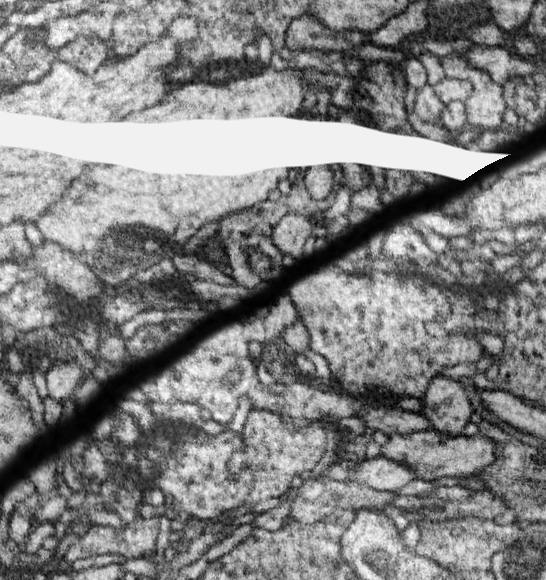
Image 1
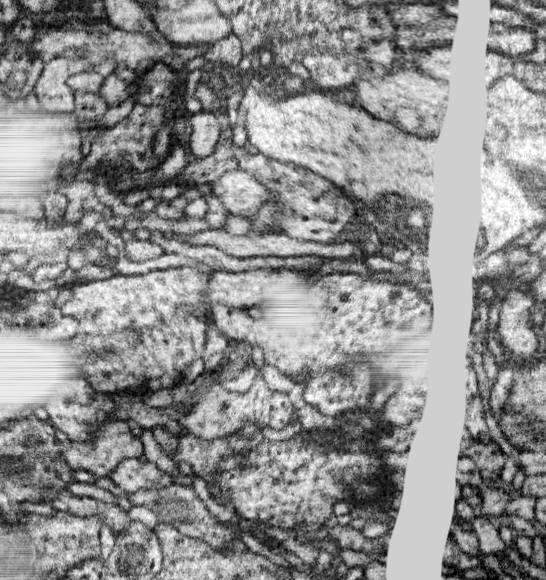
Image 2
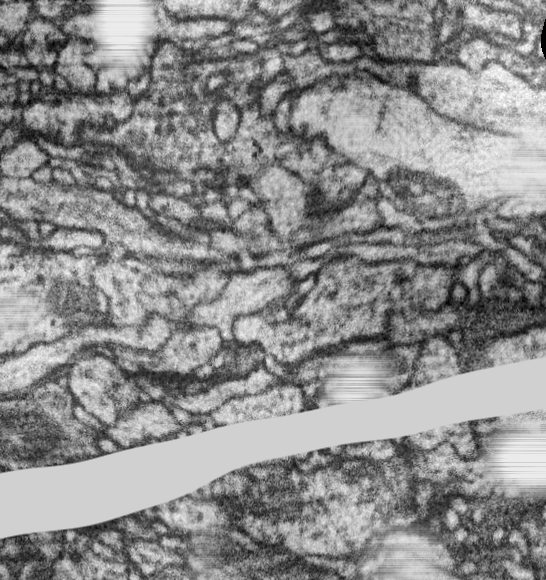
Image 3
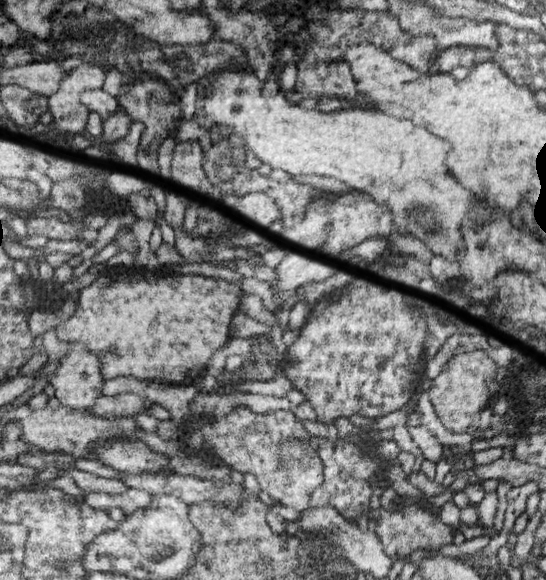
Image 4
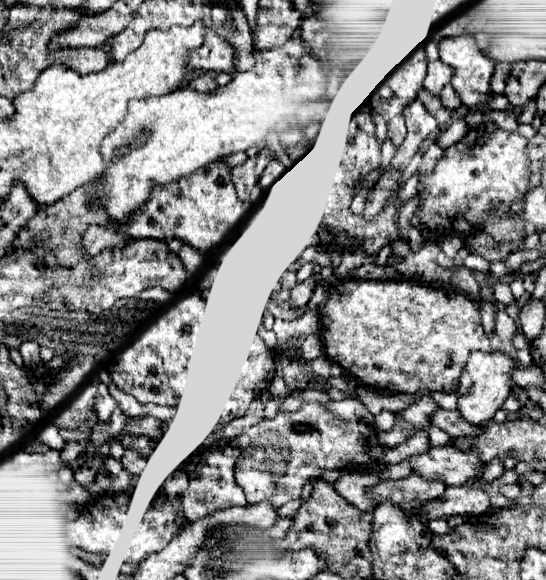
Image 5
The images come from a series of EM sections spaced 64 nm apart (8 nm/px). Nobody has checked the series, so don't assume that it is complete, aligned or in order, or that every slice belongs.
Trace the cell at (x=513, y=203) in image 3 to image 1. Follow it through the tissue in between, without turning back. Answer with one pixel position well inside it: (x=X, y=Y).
(x=8, y=243)

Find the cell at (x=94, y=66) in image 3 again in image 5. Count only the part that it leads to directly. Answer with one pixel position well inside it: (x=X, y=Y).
(x=438, y=74)

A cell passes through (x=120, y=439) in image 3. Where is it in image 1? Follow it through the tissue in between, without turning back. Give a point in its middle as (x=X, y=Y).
(x=430, y=454)

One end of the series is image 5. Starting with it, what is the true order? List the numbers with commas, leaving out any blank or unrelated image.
5, 4, 1, 2, 3

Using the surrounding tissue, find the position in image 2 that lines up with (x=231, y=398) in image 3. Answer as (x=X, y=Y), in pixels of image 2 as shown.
(x=216, y=403)

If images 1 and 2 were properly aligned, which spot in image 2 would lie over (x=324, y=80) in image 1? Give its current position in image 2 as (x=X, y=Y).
(x=207, y=88)

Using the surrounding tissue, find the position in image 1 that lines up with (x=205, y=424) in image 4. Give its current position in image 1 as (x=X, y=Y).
(x=337, y=431)

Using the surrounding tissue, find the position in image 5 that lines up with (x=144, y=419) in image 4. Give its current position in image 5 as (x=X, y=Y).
(x=407, y=430)

